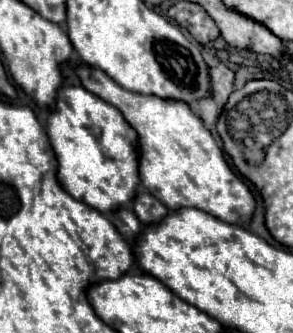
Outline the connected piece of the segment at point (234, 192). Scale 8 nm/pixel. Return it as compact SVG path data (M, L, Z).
M80 67L78 77L88 91L120 109L126 121L136 129L142 157L140 179L148 193L172 211L196 207L218 217L220 221L242 225L244 229L250 225L256 209L256 199L250 187L230 169L218 143L204 123L192 113L188 103L126 91L106 73L92 67Z

